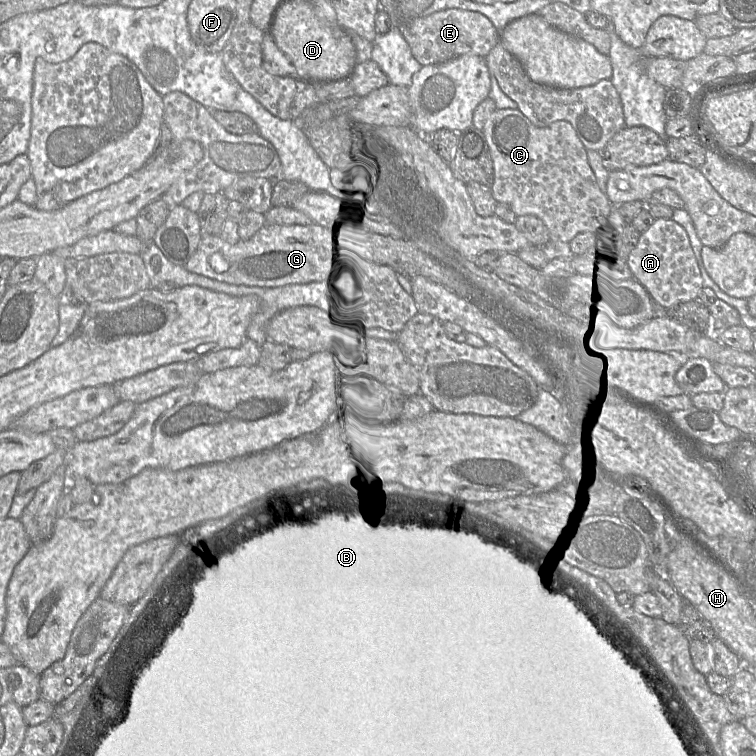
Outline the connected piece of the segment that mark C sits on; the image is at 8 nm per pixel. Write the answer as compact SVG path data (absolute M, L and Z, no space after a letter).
M497 109L486 122L482 132L484 133L489 145L491 157L494 163L494 182L490 189L497 202L507 204L517 216L531 214L539 217L549 230L550 241L569 243L578 234L593 237L609 229L609 221L611 215L615 211L615 206L599 188L595 174L588 161L588 150L578 137L574 127L569 122L559 120L553 122L549 126L538 127L533 124L519 109Z

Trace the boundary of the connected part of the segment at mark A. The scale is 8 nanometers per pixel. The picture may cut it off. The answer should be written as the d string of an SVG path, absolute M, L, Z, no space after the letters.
M657 218L640 234L638 243L628 256L629 277L634 277L648 292L658 308L669 308L681 302L697 299L703 287L700 269L686 230L672 219Z

